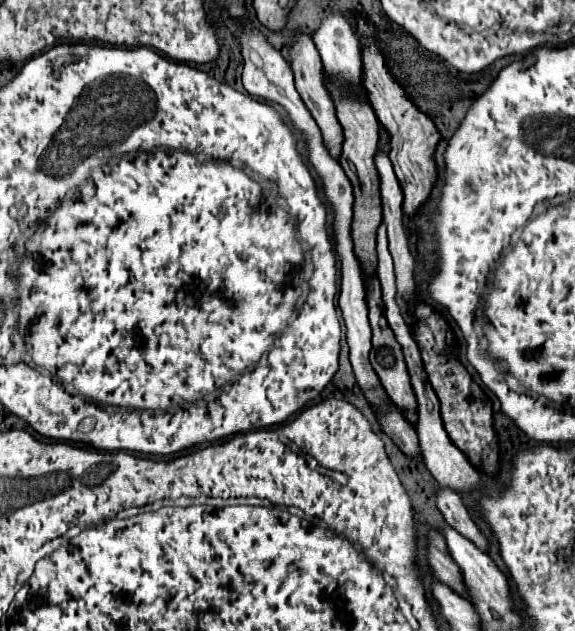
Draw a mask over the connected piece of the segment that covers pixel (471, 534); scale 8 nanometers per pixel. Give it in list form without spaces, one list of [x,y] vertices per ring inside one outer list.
[[[438,486],[438,504],[436,506],[442,512],[442,516],[450,528],[460,532],[464,538],[472,540],[476,544],[476,548],[480,548],[482,552],[488,552],[488,548],[490,548],[488,538],[472,522],[466,506],[462,504],[462,498],[456,492]]]

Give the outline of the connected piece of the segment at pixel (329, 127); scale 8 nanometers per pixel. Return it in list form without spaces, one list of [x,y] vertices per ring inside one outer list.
[[[302,34],[296,38],[296,44],[292,46],[292,72],[294,72],[294,78],[296,78],[296,88],[298,88],[298,94],[302,96],[302,102],[306,104],[306,108],[310,110],[310,114],[314,116],[320,132],[322,132],[322,138],[324,138],[324,146],[328,148],[330,156],[334,160],[340,158],[340,148],[342,148],[342,142],[344,142],[344,132],[340,128],[340,122],[336,120],[336,108],[334,108],[334,100],[326,88],[326,80],[324,80],[324,68],[322,68],[322,60],[320,60],[320,54],[316,52],[316,46],[312,42],[310,36]]]

